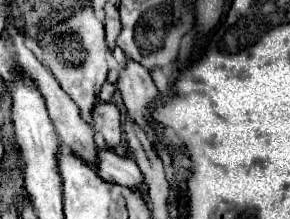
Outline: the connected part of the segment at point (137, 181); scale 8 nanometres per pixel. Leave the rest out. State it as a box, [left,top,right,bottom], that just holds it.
[98,149,148,199]

